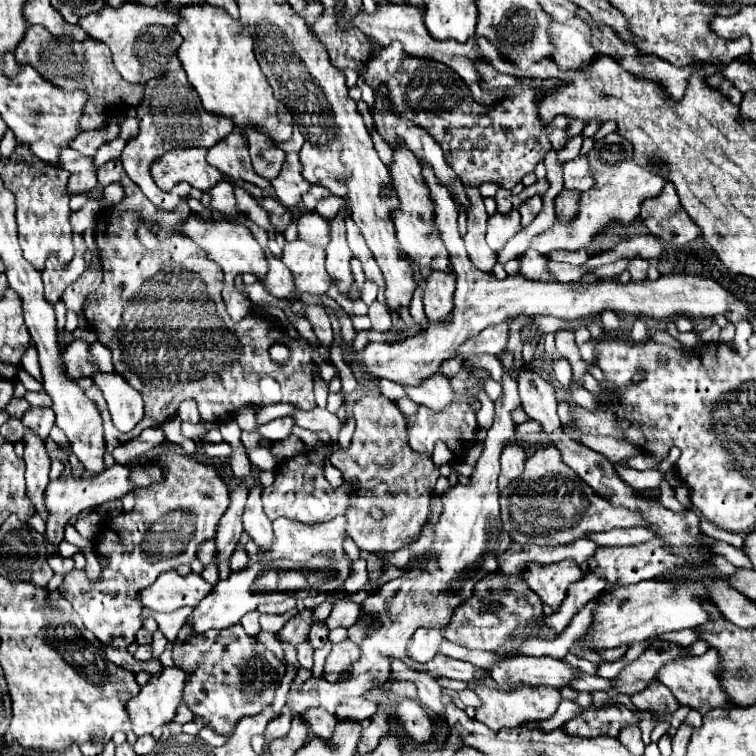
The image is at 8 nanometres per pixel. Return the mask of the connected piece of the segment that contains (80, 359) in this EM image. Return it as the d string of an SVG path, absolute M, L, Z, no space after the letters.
M73 341L67 351L63 351L67 357L67 363L75 365L79 369L81 375L93 375L97 371L97 367L89 361L89 343L85 341Z

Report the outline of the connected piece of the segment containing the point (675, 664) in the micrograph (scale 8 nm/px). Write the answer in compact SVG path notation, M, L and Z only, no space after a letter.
M709 649L705 655L701 657L687 657L687 659L673 659L671 663L667 663L657 679L661 683L665 683L673 695L677 697L679 703L685 703L685 705L691 705L693 709L697 709L701 715L707 715L709 711L713 709L723 709L723 711L731 711L735 709L737 705L731 703L731 697L727 695L727 691L723 689L721 685L721 661L719 661L719 651L717 649Z

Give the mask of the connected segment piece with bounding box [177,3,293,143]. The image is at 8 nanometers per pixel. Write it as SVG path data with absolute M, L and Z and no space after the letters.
M187 5L181 13L179 35L183 43L179 47L179 59L189 77L189 83L201 97L205 111L229 117L237 131L247 139L249 129L267 135L273 143L283 143L291 137L291 113L279 103L269 87L253 53L253 43L247 39L247 31L223 9L211 5Z

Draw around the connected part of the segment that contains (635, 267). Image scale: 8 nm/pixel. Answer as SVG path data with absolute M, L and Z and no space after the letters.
M633 259L631 261L631 267L629 267L629 271L631 271L631 281L633 283L639 283L639 281L643 281L643 279L647 279L647 261L645 259Z

